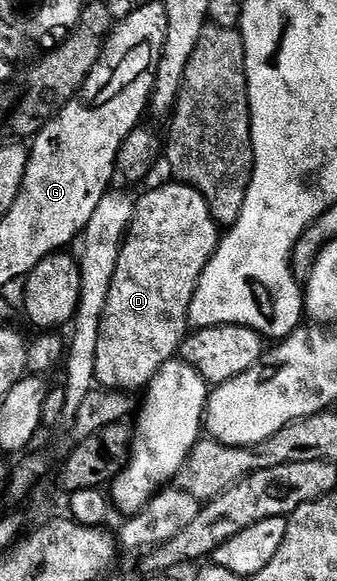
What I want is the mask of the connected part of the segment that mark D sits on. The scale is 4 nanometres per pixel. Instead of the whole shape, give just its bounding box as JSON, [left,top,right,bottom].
[96,182,220,393]

